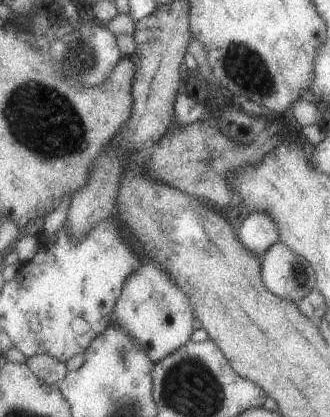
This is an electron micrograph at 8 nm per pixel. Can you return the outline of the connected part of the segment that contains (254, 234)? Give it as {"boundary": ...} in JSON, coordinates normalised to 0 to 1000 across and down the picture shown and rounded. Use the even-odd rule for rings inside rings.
{"boundary":[[[739,508],[718,535],[730,535],[718,554],[718,573],[755,607],[773,614],[785,616],[815,588],[839,578],[833,540],[821,535],[821,525],[809,525],[803,511]]]}

